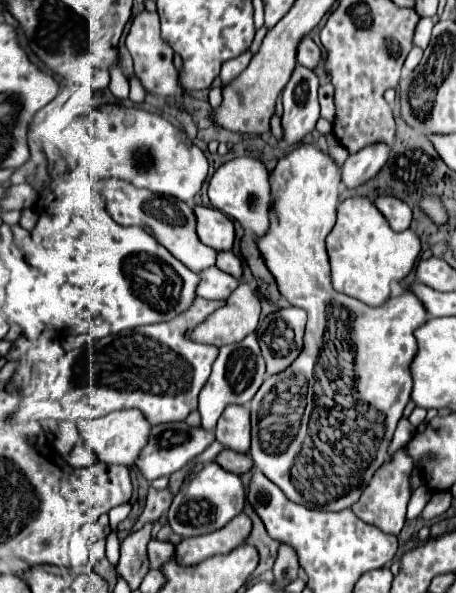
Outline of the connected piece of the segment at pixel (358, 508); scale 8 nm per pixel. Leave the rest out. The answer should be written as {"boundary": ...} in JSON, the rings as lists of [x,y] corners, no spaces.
{"boundary":[[[400,448],[390,460],[386,460],[376,470],[374,478],[370,480],[370,484],[362,492],[362,498],[352,506],[354,514],[360,520],[374,524],[388,534],[400,534],[400,530],[406,522],[406,506],[408,506],[408,500],[412,496],[412,486],[410,486],[412,470],[414,470],[414,460],[406,454],[406,448]]]}

